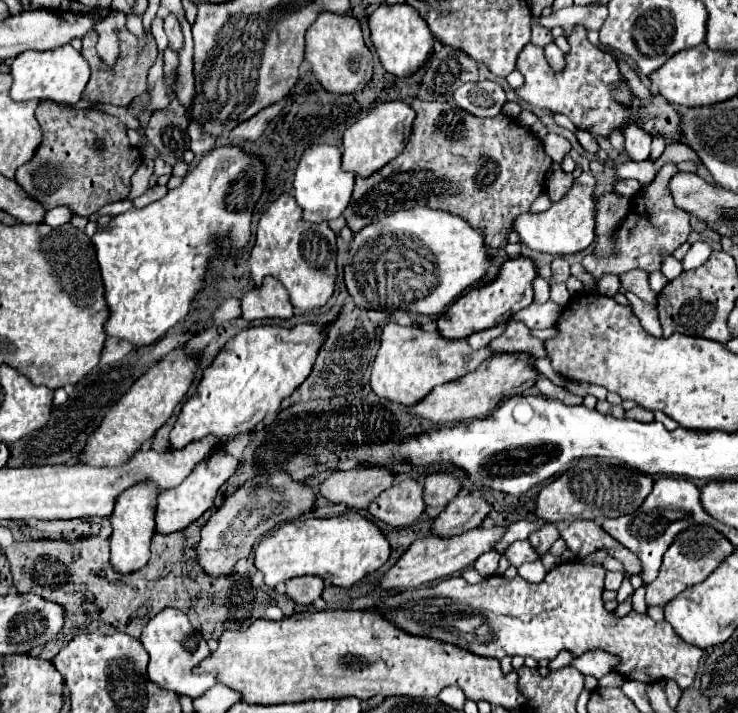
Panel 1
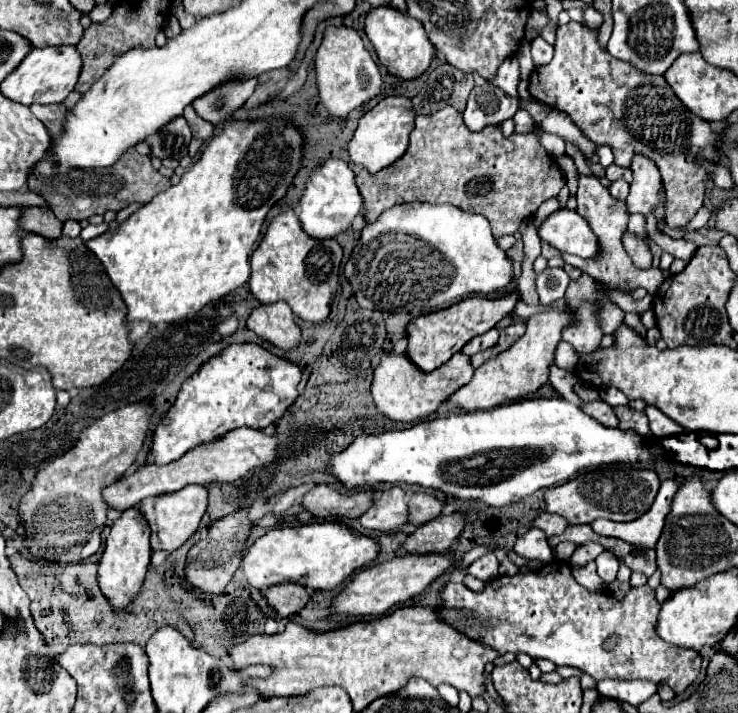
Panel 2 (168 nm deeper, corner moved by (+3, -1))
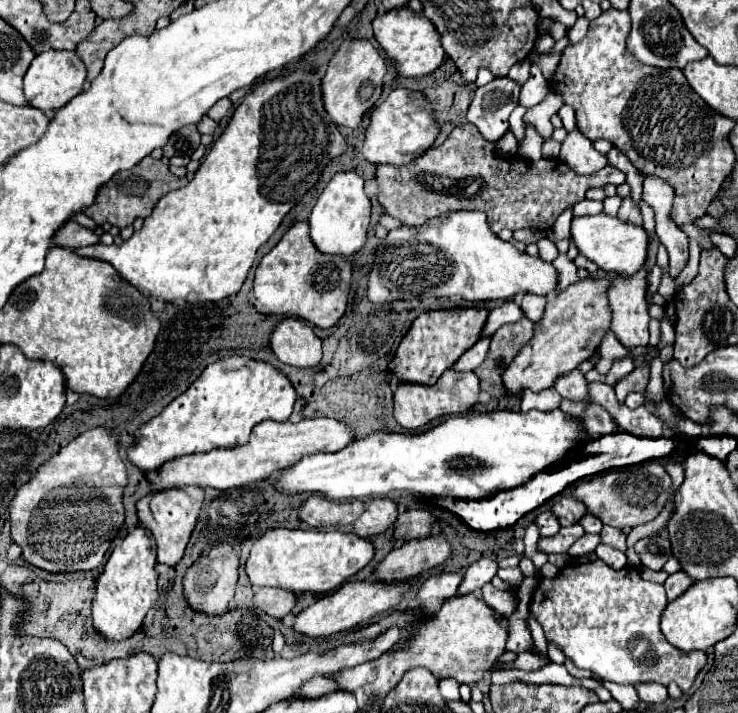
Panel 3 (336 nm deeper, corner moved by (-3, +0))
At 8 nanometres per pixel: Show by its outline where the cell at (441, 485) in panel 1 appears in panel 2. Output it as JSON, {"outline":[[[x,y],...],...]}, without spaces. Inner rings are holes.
{"outline":[[[415,493],[409,501],[409,513],[411,513],[409,523],[423,525],[423,523],[439,517],[443,507],[445,505],[437,497],[433,497],[429,493]]]}

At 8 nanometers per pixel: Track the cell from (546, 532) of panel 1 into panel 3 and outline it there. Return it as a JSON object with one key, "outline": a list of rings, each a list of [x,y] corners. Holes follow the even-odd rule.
{"outline":[[[567,494],[557,504],[553,504],[551,510],[559,516],[561,526],[573,526],[573,524],[577,524],[585,516],[587,506],[583,506],[581,500],[577,500],[571,494]]]}

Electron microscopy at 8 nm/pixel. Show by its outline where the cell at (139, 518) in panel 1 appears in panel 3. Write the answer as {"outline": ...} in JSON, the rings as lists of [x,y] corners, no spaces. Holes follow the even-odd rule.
{"outline":[[[133,528],[125,536],[123,544],[111,552],[103,568],[103,574],[97,580],[97,592],[91,606],[91,620],[97,634],[105,640],[121,642],[125,638],[131,638],[135,632],[141,630],[147,612],[159,600],[155,572],[157,548],[151,546],[151,542],[151,534],[145,528]]]}

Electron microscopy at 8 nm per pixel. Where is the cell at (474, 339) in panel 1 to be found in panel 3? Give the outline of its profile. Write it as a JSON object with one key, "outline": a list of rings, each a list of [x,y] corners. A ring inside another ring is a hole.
{"outline":[[[489,338],[485,340],[477,340],[453,366],[453,370],[457,372],[469,372],[469,370],[475,370],[487,356],[487,350],[489,350]]]}

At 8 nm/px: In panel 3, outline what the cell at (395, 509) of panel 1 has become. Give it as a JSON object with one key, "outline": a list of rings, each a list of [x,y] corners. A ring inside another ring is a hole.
{"outline":[[[373,498],[365,504],[365,512],[355,520],[353,528],[359,538],[383,534],[397,518],[397,506],[389,498]]]}

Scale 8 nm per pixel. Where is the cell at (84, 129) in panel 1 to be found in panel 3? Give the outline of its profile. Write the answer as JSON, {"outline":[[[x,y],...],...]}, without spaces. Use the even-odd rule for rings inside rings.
{"outline":[[[147,156],[133,170],[115,174],[115,178],[111,178],[111,182],[107,182],[107,186],[103,186],[103,190],[99,190],[99,198],[95,200],[95,206],[91,206],[85,214],[91,216],[97,224],[111,222],[117,228],[125,228],[125,226],[131,226],[135,222],[135,218],[147,218],[153,212],[159,198],[163,198],[167,192],[177,190],[185,184],[187,184],[187,178],[177,178],[169,170],[167,164]]]}

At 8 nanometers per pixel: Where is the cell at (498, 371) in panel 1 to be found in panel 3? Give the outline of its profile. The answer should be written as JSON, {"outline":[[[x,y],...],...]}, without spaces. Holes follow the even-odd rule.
{"outline":[[[583,278],[563,292],[547,296],[547,308],[541,322],[535,324],[535,336],[515,356],[511,366],[503,374],[503,384],[511,392],[521,390],[545,390],[555,384],[561,374],[575,370],[581,362],[589,360],[599,348],[603,336],[611,328],[611,306],[607,290],[611,282],[607,278]]]}

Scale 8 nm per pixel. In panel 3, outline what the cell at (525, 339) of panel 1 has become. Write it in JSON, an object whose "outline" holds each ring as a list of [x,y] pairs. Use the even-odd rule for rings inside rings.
{"outline":[[[521,318],[515,324],[505,324],[493,334],[487,358],[475,370],[475,374],[481,378],[481,388],[489,392],[491,398],[515,396],[509,394],[507,388],[503,388],[501,374],[531,338],[533,338],[533,322],[527,318]]]}

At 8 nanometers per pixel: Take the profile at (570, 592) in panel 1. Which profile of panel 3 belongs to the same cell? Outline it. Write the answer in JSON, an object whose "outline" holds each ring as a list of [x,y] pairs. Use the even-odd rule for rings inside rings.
{"outline":[[[599,558],[589,564],[569,564],[555,578],[543,578],[529,604],[547,640],[555,642],[575,666],[617,684],[659,682],[667,686],[675,682],[687,692],[707,656],[697,650],[683,652],[665,640],[659,630],[665,606],[667,596],[661,584],[643,580],[631,566],[613,570]]]}

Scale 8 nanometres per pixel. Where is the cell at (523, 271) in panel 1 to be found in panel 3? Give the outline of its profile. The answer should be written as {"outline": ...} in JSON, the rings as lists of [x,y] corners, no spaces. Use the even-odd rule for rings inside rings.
{"outline":[[[455,308],[455,310],[435,310],[417,316],[403,336],[393,360],[389,362],[389,374],[399,382],[411,384],[435,384],[439,376],[449,370],[459,356],[479,340],[479,334],[487,322],[487,310],[479,308]]]}

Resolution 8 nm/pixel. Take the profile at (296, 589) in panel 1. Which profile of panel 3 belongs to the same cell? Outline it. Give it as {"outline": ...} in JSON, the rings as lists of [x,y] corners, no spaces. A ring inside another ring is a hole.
{"outline":[[[259,588],[255,590],[253,604],[265,614],[279,620],[285,614],[289,614],[291,608],[295,606],[295,594],[291,594],[289,590],[279,590],[279,588]]]}

